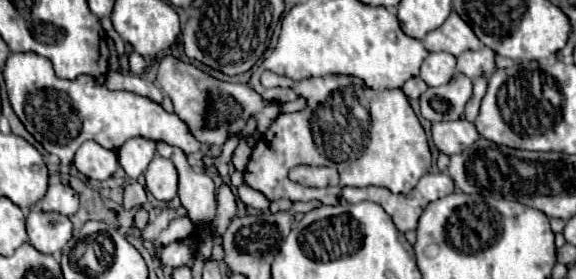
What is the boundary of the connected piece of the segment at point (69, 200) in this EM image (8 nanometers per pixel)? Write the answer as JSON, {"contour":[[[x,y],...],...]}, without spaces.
{"contour":[[[51,185],[45,193],[45,197],[39,201],[39,207],[43,211],[55,211],[63,213],[65,217],[71,217],[79,207],[79,195],[69,185]]]}

